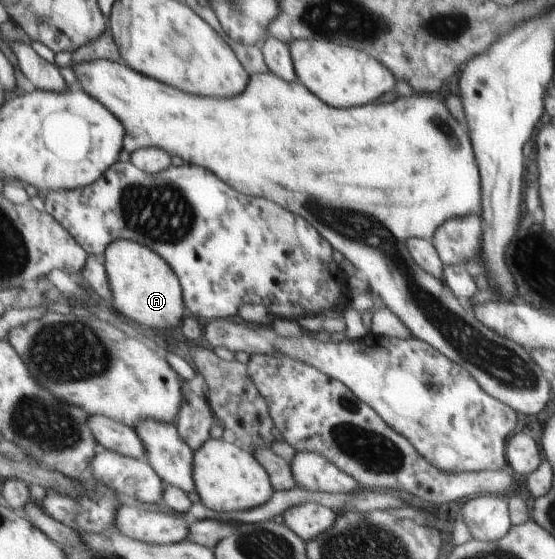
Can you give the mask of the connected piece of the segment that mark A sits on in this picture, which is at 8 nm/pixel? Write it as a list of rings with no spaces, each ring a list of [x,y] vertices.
[[[119,239],[107,246],[103,255],[104,271],[112,296],[112,311],[149,328],[173,328],[183,314],[181,280],[155,251],[138,242]]]

